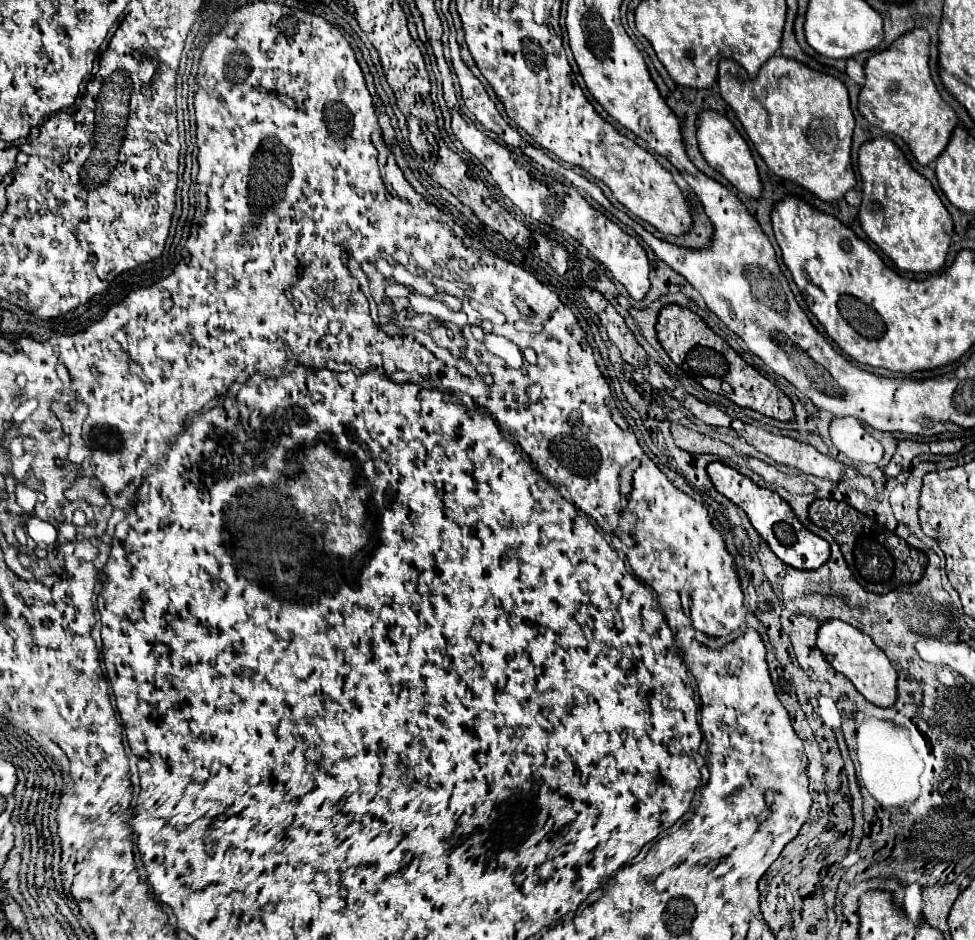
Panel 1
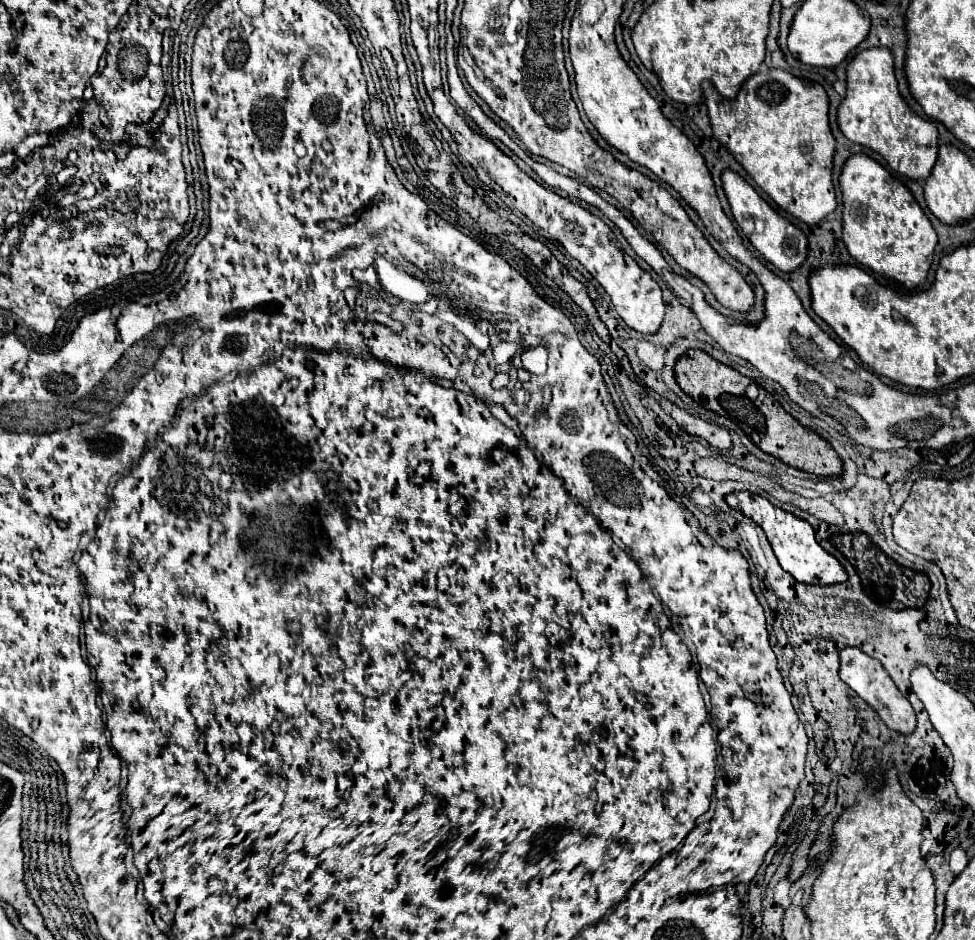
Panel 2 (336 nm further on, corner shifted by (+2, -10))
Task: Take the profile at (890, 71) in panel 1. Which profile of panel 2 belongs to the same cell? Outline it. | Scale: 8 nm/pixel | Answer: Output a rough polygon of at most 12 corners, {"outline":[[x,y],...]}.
{"outline":[[891,49],[847,65],[841,133],[927,179],[939,133],[903,101]]}

